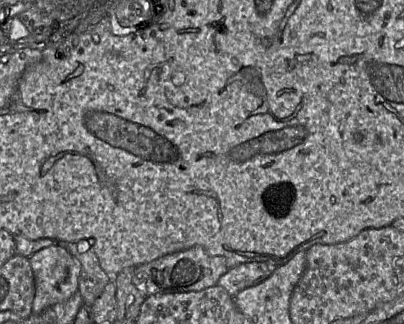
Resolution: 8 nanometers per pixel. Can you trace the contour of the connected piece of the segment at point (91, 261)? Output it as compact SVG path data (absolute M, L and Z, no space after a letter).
M57 242L58 245L65 248L78 261L80 265L78 291L82 296L83 306L92 306L103 293L112 277L100 267L99 260L92 248L85 252L80 252L77 243Z

